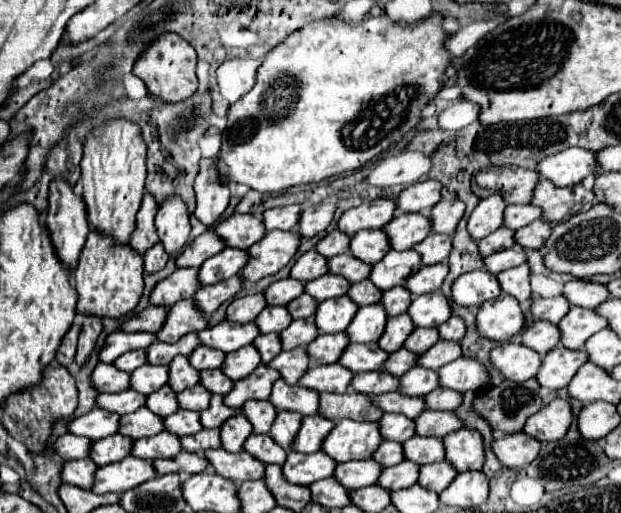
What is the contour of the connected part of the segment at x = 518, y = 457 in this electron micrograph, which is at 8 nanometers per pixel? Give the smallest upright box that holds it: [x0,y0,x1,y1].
[492,432,542,468]

